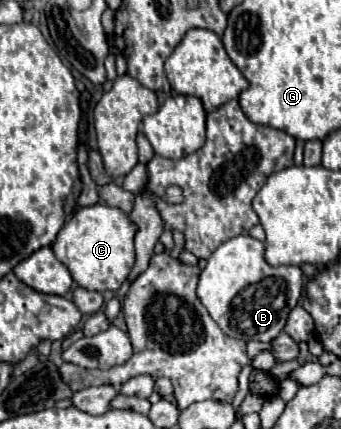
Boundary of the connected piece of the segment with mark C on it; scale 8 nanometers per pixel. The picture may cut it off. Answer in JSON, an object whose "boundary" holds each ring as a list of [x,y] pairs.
{"boundary":[[[109,204],[83,206],[61,228],[55,244],[55,256],[69,268],[73,280],[87,290],[117,290],[129,276],[135,264],[135,234],[137,226],[131,218]]]}

